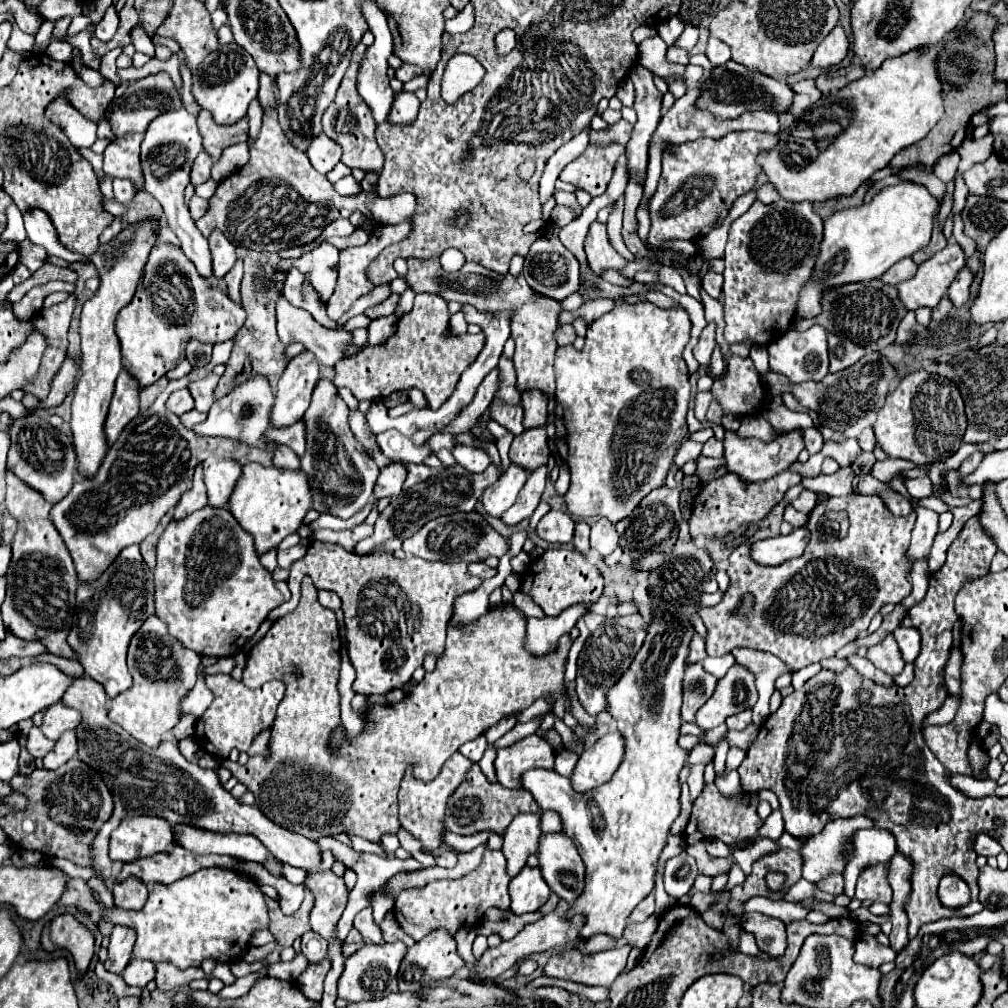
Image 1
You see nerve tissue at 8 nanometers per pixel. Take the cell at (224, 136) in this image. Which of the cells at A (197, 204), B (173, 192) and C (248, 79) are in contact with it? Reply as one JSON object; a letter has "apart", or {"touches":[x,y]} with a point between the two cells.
{"A":"apart","B":{"touches":[199,133]},"C":{"touches":[217,122]}}

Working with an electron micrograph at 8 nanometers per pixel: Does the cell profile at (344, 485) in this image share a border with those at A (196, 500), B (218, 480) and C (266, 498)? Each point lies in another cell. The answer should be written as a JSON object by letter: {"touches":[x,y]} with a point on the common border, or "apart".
{"A":"apart","B":"apart","C":{"touches":[308,486]}}

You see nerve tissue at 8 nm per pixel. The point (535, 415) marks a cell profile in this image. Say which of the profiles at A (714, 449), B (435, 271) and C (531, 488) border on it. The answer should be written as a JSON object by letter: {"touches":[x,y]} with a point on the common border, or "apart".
{"A":"apart","B":{"touches":[532,388]},"C":"apart"}

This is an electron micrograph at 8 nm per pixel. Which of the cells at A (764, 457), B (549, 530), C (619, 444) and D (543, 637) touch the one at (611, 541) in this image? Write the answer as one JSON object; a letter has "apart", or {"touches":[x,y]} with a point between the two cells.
{"A":"apart","B":"apart","C":{"touches":[607,519]},"D":"apart"}

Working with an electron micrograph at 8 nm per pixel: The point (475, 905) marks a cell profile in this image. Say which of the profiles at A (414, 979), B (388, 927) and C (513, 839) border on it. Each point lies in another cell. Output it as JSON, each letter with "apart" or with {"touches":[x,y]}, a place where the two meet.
{"A":{"touches":[435,930]},"B":{"touches":[402,928]},"C":{"touches":[506,864]}}

